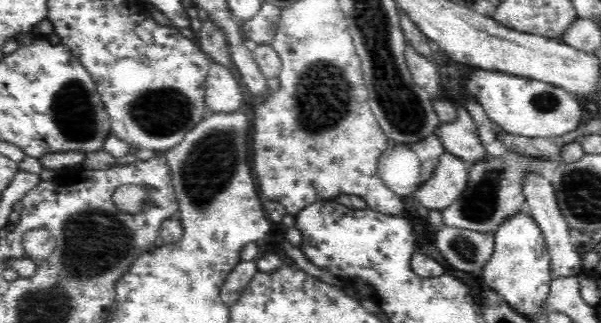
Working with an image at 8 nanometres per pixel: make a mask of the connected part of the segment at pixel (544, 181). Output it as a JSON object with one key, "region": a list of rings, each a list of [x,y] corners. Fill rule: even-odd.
{"region":[[[533,171],[525,172],[523,194],[529,214],[542,230],[548,253],[551,255],[551,270],[553,270],[554,277],[579,275],[584,271],[582,267],[583,257],[571,242],[568,222],[559,208],[556,194],[548,175],[540,175],[538,172]]]}

